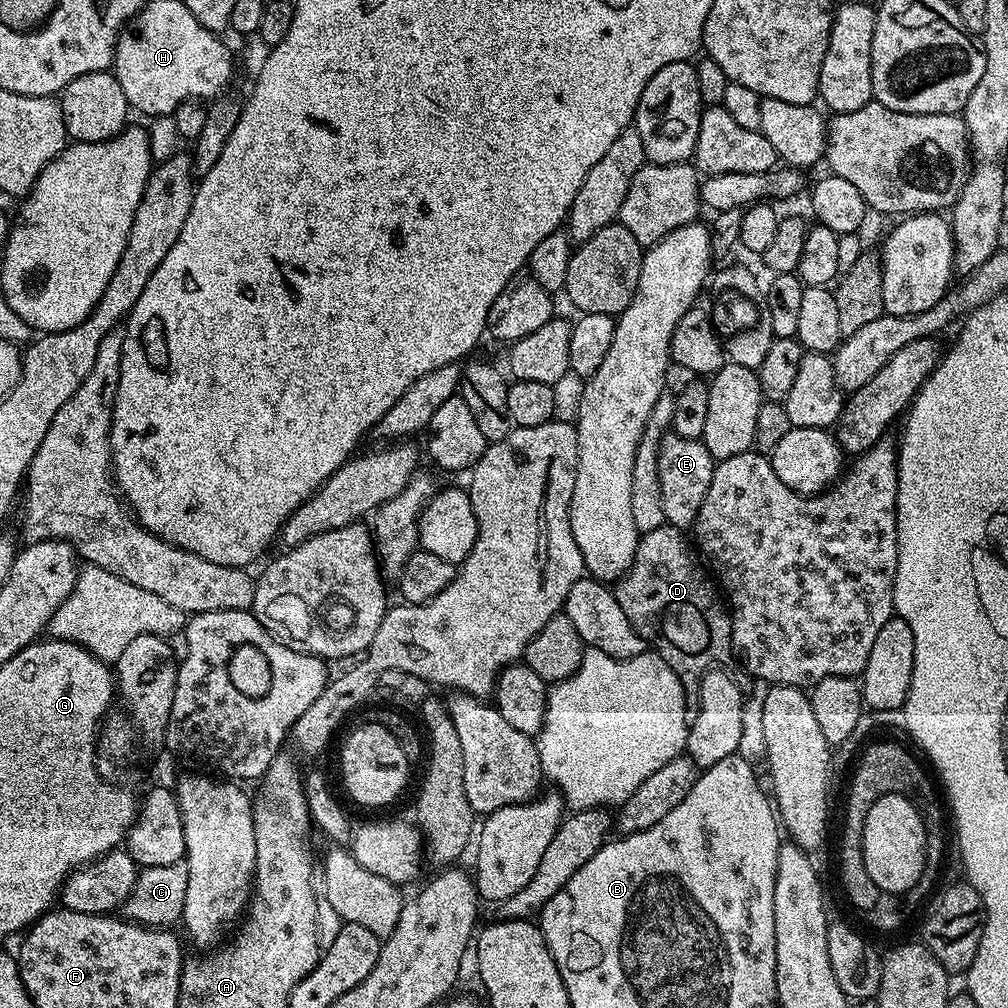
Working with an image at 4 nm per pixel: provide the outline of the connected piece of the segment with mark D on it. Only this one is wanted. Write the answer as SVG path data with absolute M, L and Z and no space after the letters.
M667 522L656 530L643 533L634 554L634 562L627 572L615 581L614 591L618 606L622 606L622 610L626 610L626 618L630 618L630 626L634 626L634 630L638 630L641 638L648 641L656 655L668 663L674 674L678 674L685 697L696 698L700 694L701 676L713 666L723 665L723 660L728 655L733 655L732 618L713 577L706 571L703 563L700 565L696 561L697 553L690 540L688 545L684 536L687 535L681 529Z

